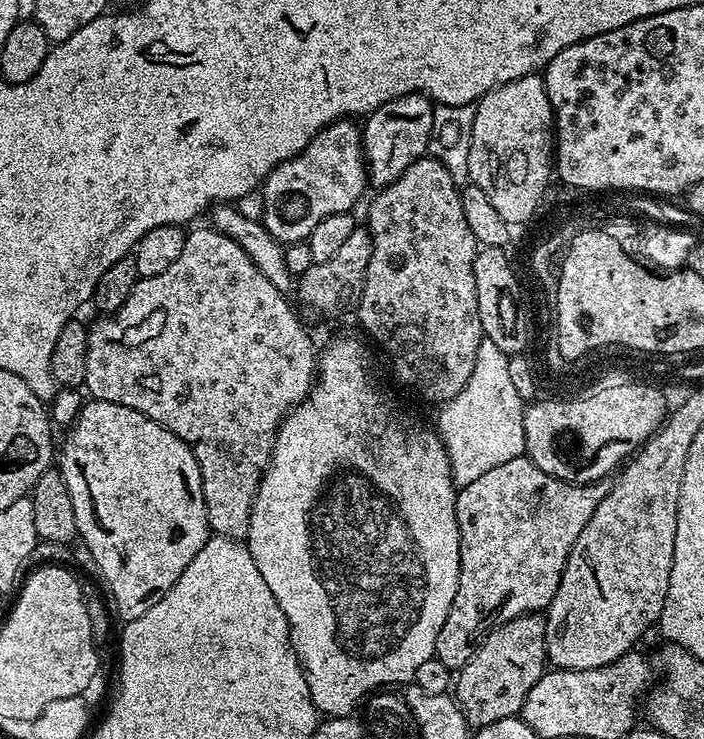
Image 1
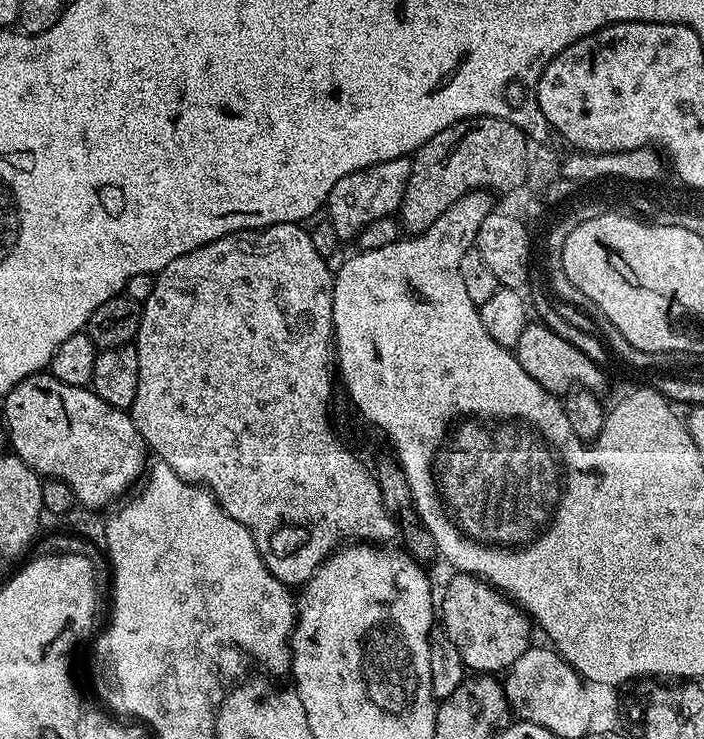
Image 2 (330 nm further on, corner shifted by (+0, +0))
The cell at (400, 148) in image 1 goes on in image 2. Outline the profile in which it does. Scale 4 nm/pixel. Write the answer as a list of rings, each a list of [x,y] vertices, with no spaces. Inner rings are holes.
[[[403,156],[394,158],[390,162],[378,162],[374,166],[366,166],[354,174],[346,174],[346,178],[334,182],[334,190],[330,190],[326,207],[328,220],[337,231],[338,240],[340,242],[355,241],[359,237],[360,231],[366,226],[370,226],[370,222],[383,216],[393,215],[399,209],[404,197],[411,169],[411,159]]]

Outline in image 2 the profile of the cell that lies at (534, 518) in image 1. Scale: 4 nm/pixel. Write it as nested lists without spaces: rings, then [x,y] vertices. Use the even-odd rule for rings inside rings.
[[[453,575],[444,601],[439,601],[438,616],[442,626],[462,654],[465,669],[472,674],[504,674],[533,643],[534,625],[527,612],[513,604],[503,592],[479,576]]]

